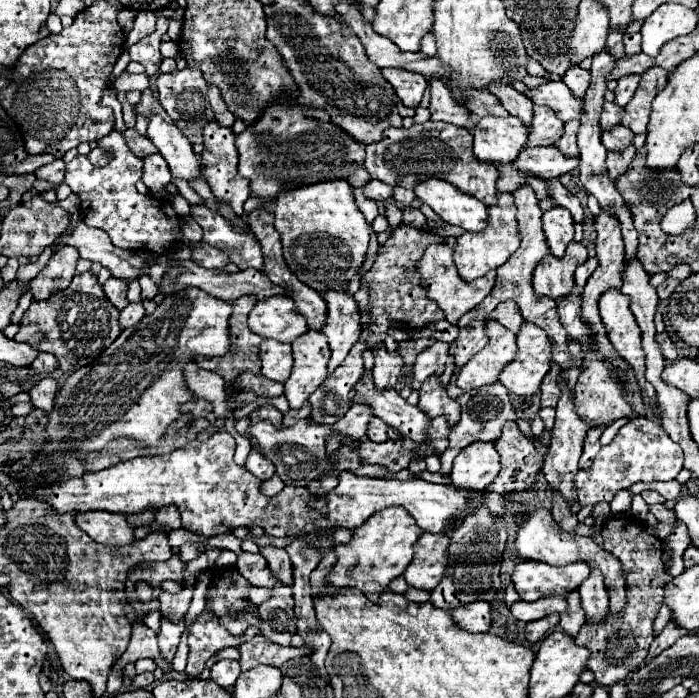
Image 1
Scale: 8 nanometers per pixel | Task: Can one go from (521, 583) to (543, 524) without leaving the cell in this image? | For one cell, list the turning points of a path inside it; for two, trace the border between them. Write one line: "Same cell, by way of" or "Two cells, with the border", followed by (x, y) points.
Two cells, with the border (523, 559), (545, 562), (550, 564), (550, 566), (557, 567), (567, 566), (574, 562), (585, 562), (585, 565), (592, 570)

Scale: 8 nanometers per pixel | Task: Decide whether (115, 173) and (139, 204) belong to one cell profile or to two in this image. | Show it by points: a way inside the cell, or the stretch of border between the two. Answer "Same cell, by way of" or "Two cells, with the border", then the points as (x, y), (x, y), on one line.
Same cell, by way of (140, 202)

